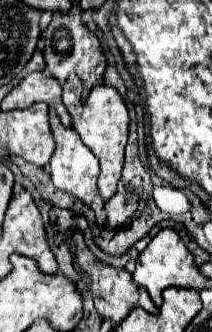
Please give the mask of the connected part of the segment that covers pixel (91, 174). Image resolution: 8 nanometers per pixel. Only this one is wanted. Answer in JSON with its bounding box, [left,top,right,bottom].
[49,108,99,204]

